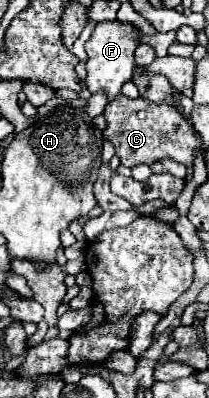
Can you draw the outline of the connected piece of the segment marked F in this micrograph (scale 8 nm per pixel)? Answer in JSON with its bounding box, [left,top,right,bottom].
[85,22,139,100]

